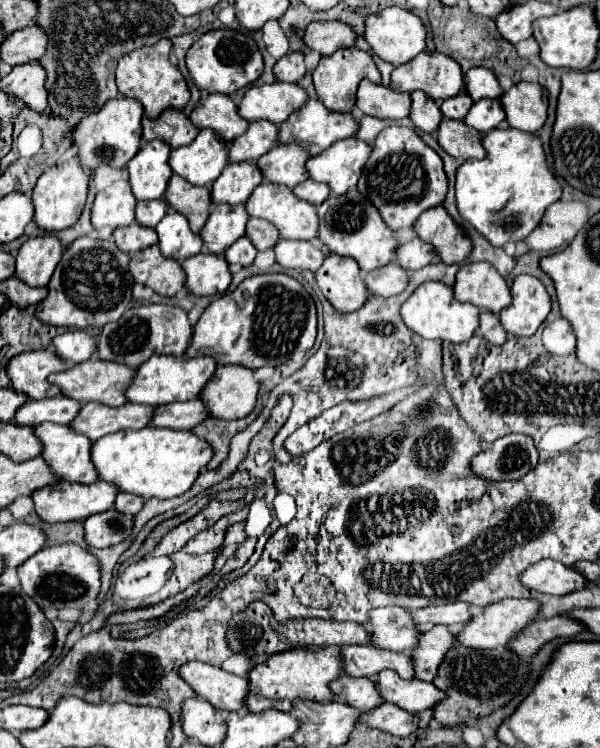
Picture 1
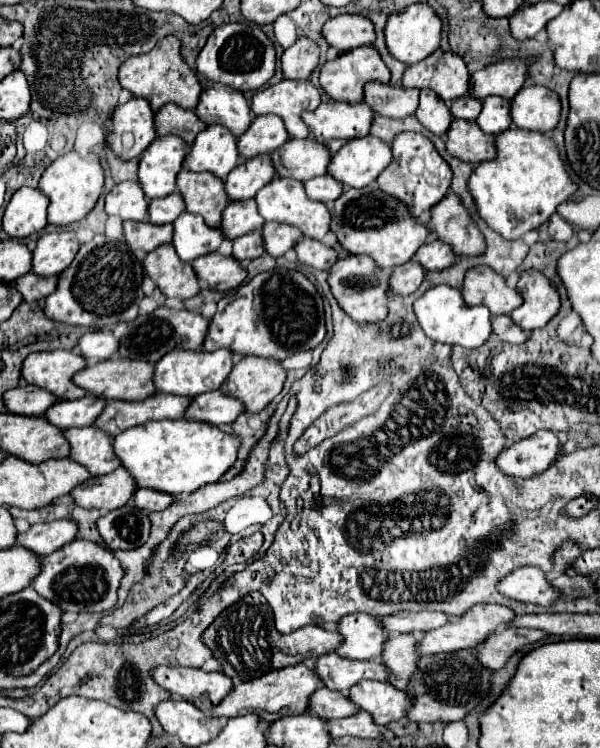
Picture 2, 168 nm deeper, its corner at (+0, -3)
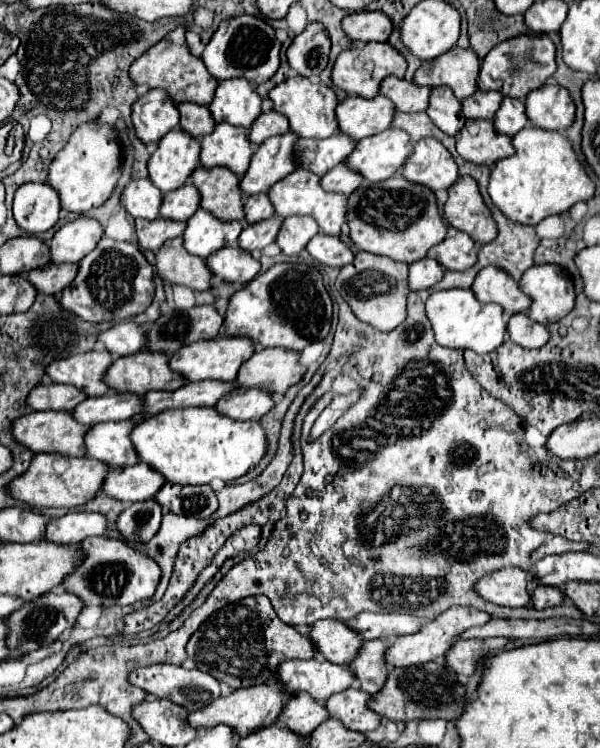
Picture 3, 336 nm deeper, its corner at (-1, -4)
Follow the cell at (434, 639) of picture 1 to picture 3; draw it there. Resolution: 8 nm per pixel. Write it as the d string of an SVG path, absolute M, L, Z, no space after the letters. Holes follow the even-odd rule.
M381 639L365 641L357 657L349 661L349 669L355 675L359 689L369 695L375 695L385 685L385 675L389 673L385 663L381 663L381 655L385 655L385 643Z

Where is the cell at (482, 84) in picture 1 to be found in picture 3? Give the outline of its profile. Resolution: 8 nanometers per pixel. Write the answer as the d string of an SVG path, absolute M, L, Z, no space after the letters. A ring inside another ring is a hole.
M519 35L497 43L497 47L493 47L481 63L479 89L501 91L507 97L525 99L529 91L543 87L545 81L555 73L555 55L555 43L547 35Z

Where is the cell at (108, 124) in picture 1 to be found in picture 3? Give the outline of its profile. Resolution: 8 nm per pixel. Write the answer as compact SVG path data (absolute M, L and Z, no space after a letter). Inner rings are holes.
M151 89L133 105L133 125L143 143L159 141L179 125L179 111L163 89Z

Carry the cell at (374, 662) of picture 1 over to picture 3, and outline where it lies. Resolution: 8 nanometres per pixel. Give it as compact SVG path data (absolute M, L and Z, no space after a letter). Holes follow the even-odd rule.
M325 659L285 661L277 667L273 679L283 685L287 695L305 691L319 703L325 703L329 695L343 691L353 683L347 665L335 665Z

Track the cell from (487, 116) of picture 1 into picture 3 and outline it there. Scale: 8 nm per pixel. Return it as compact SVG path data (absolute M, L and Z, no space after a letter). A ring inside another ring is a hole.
M505 97L493 123L495 123L497 131L501 131L503 135L513 137L515 133L519 133L525 125L529 125L529 119L525 113L525 101Z

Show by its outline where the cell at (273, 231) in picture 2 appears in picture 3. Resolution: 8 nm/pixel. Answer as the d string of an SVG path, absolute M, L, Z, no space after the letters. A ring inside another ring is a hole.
M293 215L283 221L275 243L285 255L299 255L317 233L319 225L311 215Z

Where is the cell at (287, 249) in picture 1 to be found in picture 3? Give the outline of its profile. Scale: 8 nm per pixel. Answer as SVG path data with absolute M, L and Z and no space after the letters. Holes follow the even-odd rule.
M317 233L307 243L307 251L317 261L321 261L329 267L343 267L345 263L349 263L353 259L351 249L339 237L331 237L331 235L325 235L325 233Z

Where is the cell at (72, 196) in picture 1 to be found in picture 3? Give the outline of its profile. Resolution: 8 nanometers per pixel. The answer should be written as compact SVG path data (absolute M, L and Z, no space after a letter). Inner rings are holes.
M97 119L87 121L71 133L67 145L57 153L49 165L47 183L59 191L65 211L85 213L101 207L111 197L121 177L121 143L117 135L119 131L113 125L101 125Z

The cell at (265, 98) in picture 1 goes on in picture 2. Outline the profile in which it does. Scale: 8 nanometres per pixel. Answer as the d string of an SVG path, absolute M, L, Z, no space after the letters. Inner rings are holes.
M282 80L254 94L252 112L256 116L276 114L284 120L284 126L292 138L306 138L310 132L304 126L300 114L304 110L314 110L318 104L320 90L316 86L312 86L306 80Z

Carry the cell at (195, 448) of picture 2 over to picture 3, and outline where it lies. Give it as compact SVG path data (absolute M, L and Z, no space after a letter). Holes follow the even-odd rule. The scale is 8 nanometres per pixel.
M187 407L187 409L161 411L135 425L135 429L131 431L131 441L143 463L149 463L149 467L157 469L167 481L181 485L205 485L211 483L213 479L235 481L243 477L251 467L257 467L267 453L265 429L259 421L235 421L227 415L221 415L213 407Z

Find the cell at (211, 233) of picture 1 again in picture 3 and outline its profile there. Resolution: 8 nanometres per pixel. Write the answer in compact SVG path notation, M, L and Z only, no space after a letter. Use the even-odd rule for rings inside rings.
M267 193L247 197L247 201L245 201L245 217L247 217L249 223L269 219L273 213L275 213L275 209L273 209L273 203L269 201Z

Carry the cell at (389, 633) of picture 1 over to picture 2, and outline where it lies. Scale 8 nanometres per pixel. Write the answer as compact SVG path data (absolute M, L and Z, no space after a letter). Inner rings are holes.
M350 614L340 620L338 632L344 636L344 642L336 652L352 660L380 658L384 652L384 642L388 640L380 618L370 614Z

